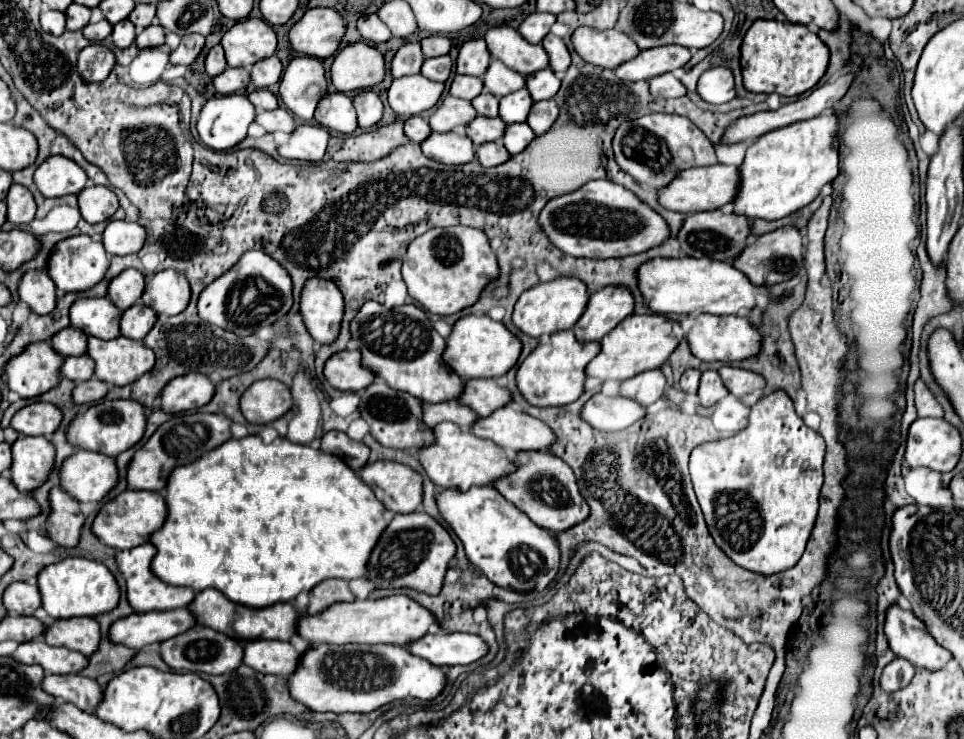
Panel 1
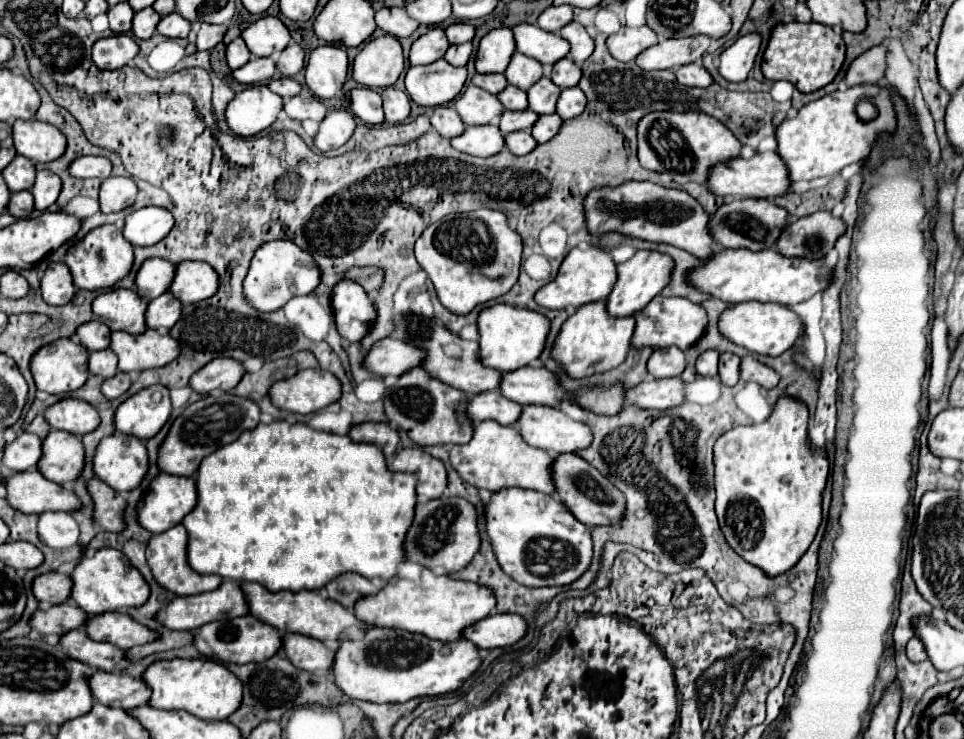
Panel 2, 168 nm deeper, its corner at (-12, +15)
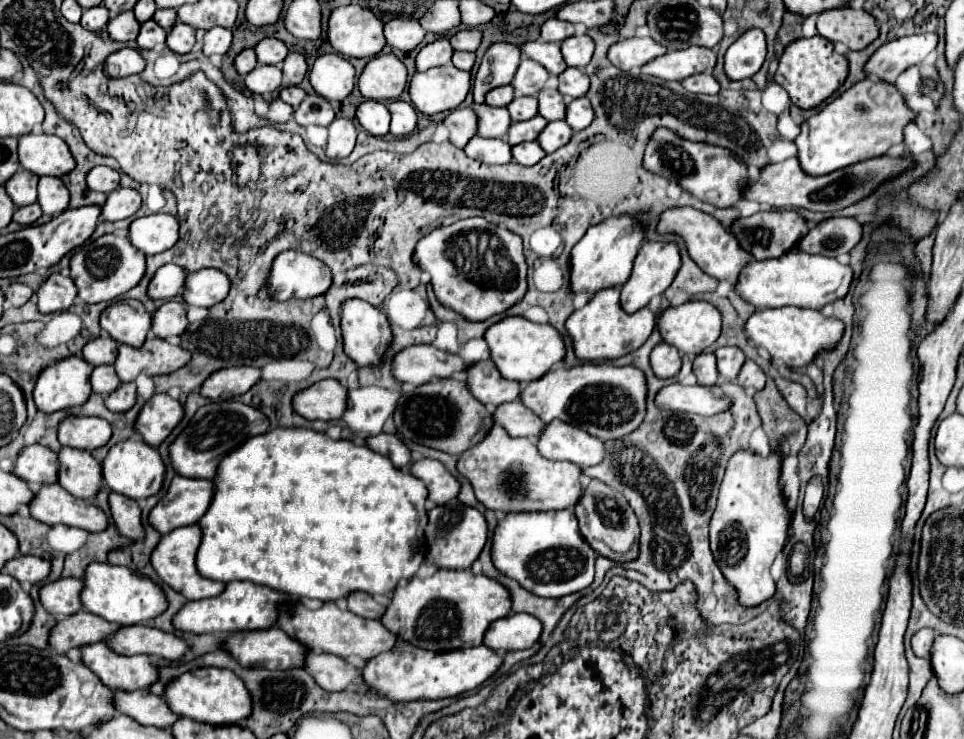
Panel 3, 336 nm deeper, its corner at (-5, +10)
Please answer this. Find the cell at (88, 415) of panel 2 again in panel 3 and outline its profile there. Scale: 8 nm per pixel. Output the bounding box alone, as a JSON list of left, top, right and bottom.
[59,415,111,449]

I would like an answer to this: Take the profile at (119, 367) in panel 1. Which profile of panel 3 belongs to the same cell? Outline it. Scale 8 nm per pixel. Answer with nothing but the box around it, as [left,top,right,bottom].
[113,337,189,383]

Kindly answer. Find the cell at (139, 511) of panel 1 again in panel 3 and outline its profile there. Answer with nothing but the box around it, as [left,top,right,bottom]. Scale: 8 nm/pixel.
[147,475,213,535]

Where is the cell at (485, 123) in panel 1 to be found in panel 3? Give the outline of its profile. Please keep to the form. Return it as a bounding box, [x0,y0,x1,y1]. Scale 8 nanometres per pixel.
[507,115,547,145]

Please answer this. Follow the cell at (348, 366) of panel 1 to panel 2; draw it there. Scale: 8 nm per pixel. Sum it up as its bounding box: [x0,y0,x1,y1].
[364,338,426,376]

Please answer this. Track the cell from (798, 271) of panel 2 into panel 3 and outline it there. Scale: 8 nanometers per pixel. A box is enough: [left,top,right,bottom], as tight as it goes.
[735,249,853,309]

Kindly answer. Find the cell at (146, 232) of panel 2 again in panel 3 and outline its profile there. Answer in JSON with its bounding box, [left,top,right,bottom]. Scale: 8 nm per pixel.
[129,213,179,255]

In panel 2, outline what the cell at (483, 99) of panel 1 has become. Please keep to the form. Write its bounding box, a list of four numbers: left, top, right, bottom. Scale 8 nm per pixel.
[498,86,528,110]

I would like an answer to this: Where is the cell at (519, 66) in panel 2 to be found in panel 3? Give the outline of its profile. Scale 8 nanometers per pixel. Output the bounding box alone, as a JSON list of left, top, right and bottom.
[511,57,549,95]

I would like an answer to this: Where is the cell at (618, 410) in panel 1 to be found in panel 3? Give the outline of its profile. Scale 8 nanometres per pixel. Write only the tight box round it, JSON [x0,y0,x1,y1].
[655,383,729,415]

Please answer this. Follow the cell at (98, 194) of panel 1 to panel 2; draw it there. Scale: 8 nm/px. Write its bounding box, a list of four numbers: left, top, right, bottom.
[100,176,138,214]

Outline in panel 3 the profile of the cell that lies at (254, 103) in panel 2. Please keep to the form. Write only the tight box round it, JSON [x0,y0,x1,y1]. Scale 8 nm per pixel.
[261,99,293,123]

